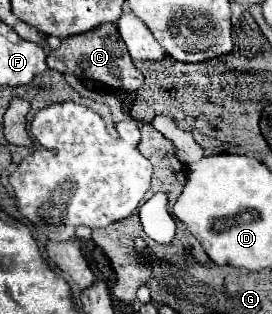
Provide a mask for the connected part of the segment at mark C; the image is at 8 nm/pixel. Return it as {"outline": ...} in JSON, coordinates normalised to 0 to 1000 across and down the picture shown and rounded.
{"outline":[[[419,70],[368,76],[294,115],[250,115],[243,127],[228,127],[228,146],[213,159],[176,166],[169,204],[176,204],[176,217],[213,223],[228,236],[272,236],[272,242],[309,236],[309,248],[338,248],[353,261],[375,261],[390,274],[463,287],[463,293],[507,287],[529,261],[529,242],[493,210],[493,197],[463,159],[463,140],[449,134]]]}

